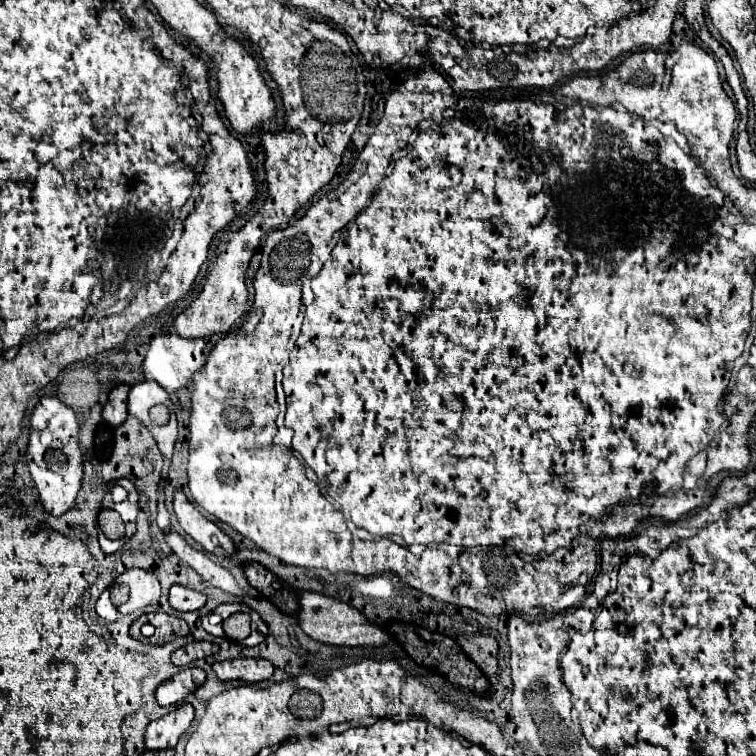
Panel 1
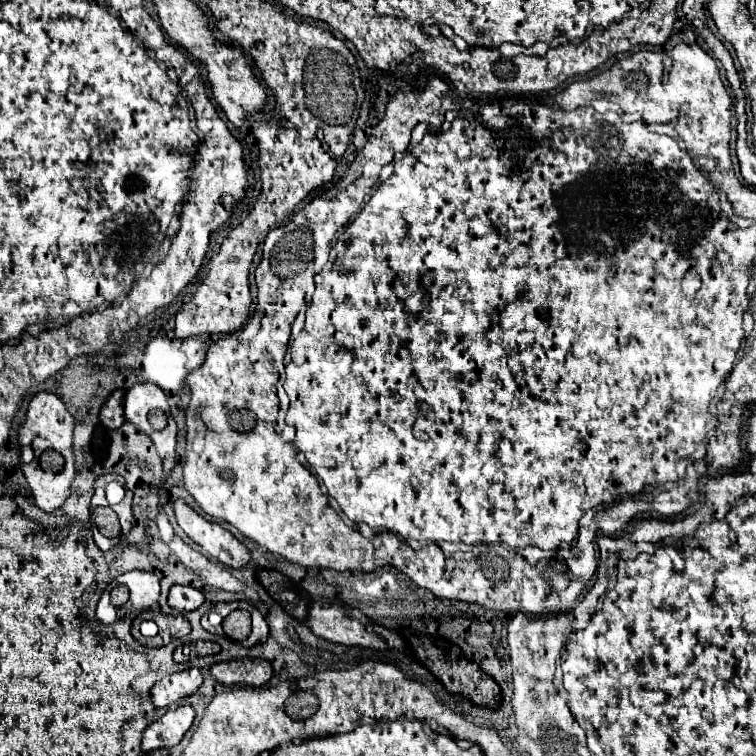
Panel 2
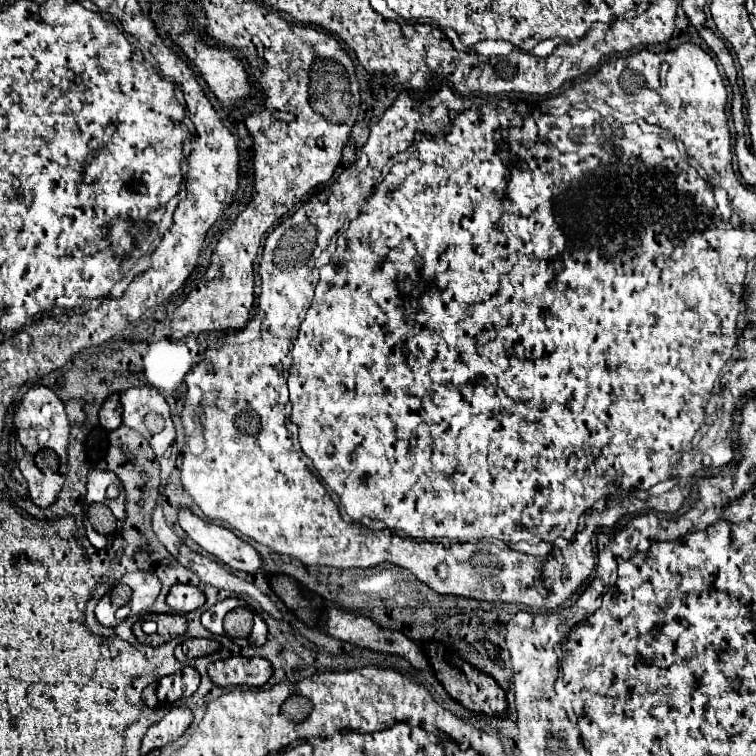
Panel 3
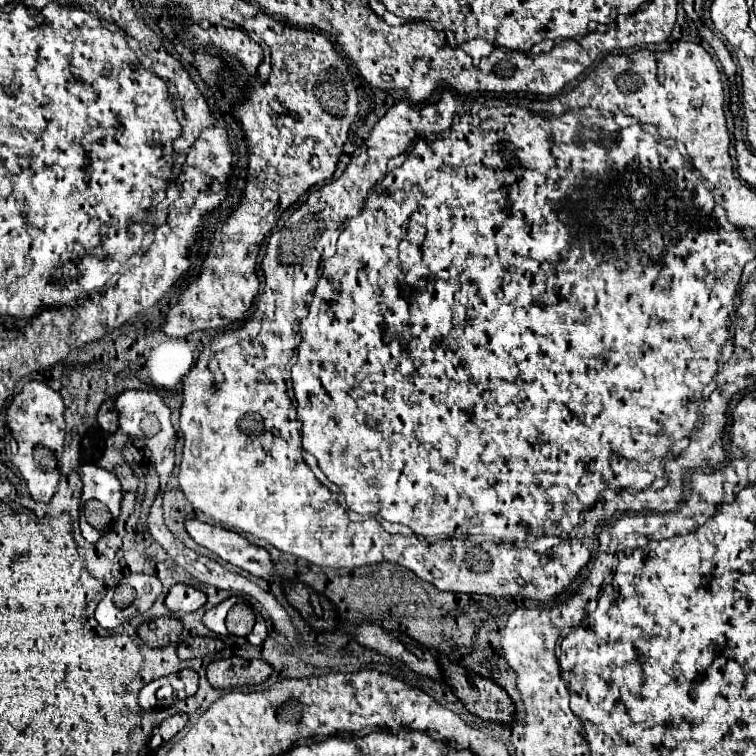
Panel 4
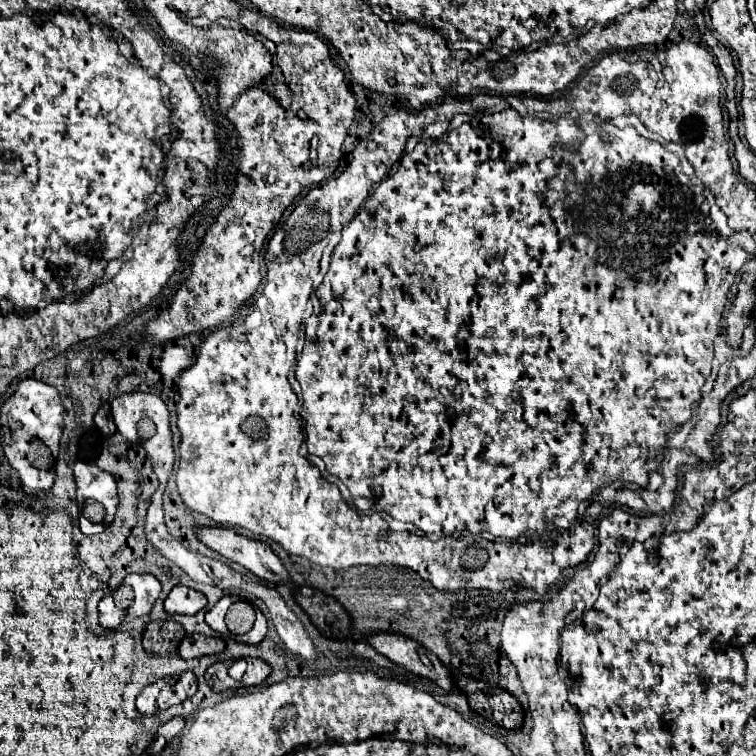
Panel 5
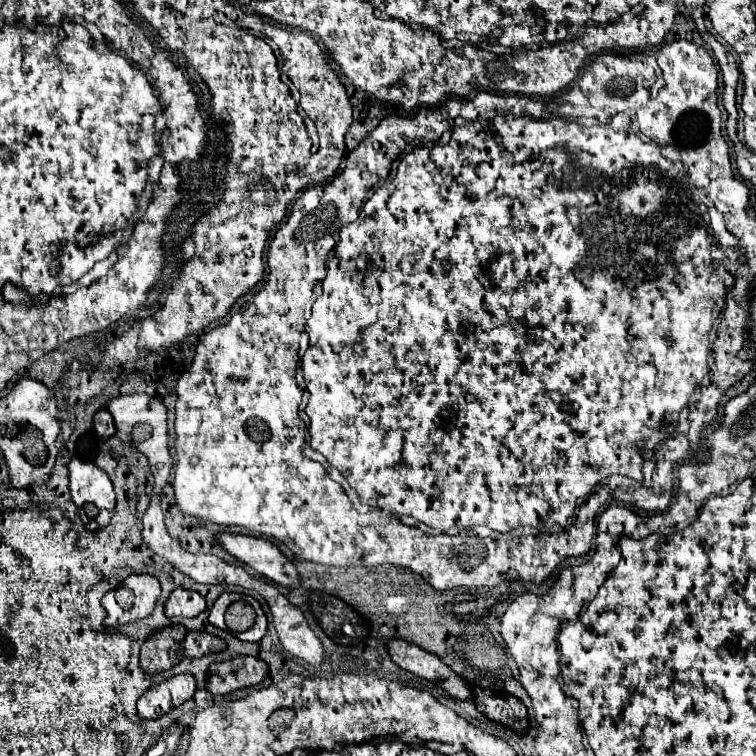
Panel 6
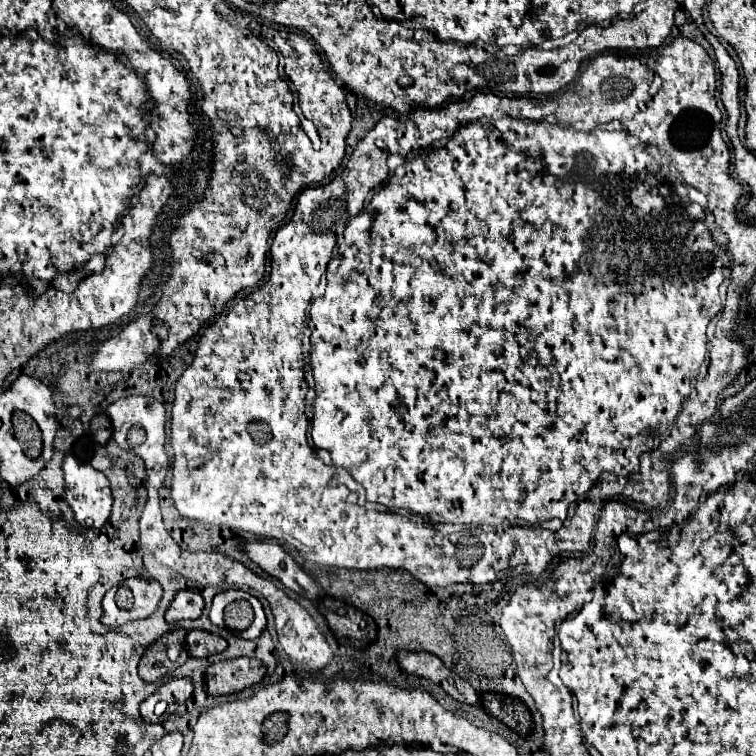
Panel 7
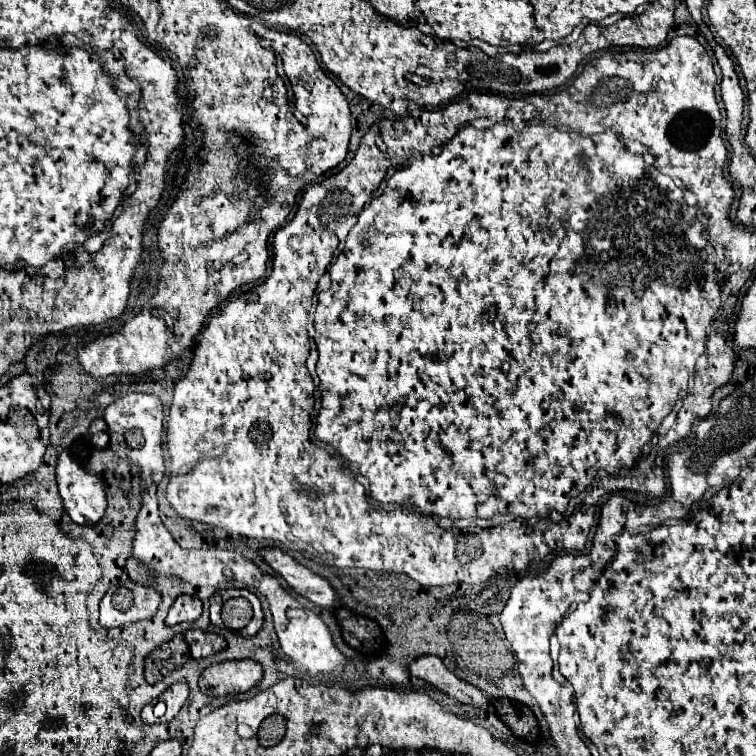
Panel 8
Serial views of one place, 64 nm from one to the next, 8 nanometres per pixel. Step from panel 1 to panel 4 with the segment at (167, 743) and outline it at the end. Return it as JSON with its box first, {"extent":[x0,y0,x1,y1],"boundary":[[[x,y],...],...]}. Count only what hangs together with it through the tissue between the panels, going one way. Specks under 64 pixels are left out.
{"extent":[156,712,188,742],"boundary":[[[180,712],[180,714],[174,714],[174,716],[166,718],[166,720],[156,728],[156,732],[162,736],[164,742],[168,742],[170,738],[174,738],[174,736],[186,726],[186,722],[188,722],[188,716]]]}

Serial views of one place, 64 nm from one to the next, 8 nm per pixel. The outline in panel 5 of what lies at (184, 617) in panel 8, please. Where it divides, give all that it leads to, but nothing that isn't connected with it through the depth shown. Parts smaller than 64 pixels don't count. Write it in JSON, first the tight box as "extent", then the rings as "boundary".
{"extent":[164,586,206,614],"boundary":[[[174,586],[164,600],[168,614],[196,614],[206,606],[206,596],[188,586]]]}

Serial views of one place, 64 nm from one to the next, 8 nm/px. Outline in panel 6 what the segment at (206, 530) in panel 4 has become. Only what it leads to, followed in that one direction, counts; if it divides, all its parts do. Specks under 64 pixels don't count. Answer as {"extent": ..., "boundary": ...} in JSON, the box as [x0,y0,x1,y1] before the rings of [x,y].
{"extent":[214,532,300,588],"boundary":[[[230,532],[216,534],[214,542],[240,562],[254,568],[258,574],[266,576],[268,580],[290,588],[300,586],[300,576],[296,568],[282,556],[282,552],[272,542]]]}

